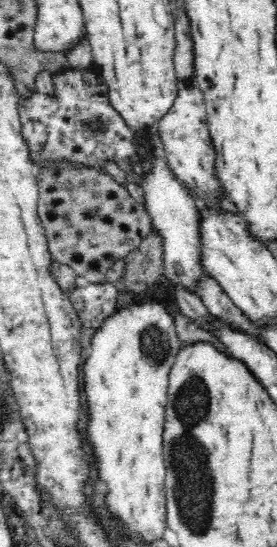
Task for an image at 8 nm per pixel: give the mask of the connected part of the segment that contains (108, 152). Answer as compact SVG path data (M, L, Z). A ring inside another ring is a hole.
M70 68L66 72L54 74L53 79L56 87L55 97L50 97L48 95L36 92L31 96L29 101L26 101L26 99L21 99L22 110L20 111L20 116L23 124L23 133L26 137L26 140L29 142L31 148L31 156L35 163L40 165L41 159L48 158L48 156L53 156L53 158L60 158L60 156L63 156L64 158L73 158L73 160L76 162L81 162L81 164L99 165L104 167L106 159L111 159L117 162L117 164L122 169L128 171L132 176L130 173L131 169L129 167L129 159L132 158L135 161L137 160L136 147L134 147L134 143L132 143L132 133L128 132L128 129L126 129L126 123L124 123L124 119L120 118L118 112L112 109L112 105L110 105L108 102L108 93L106 93L106 86L104 86L104 81L102 81L96 70L78 70Z

